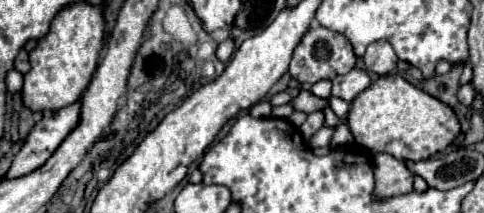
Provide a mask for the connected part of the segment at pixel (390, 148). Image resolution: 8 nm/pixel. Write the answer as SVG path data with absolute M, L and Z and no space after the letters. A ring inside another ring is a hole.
M400 75L378 77L350 105L346 123L356 143L368 153L390 153L400 161L422 161L446 151L460 135L460 123L454 111L442 101L416 89Z

